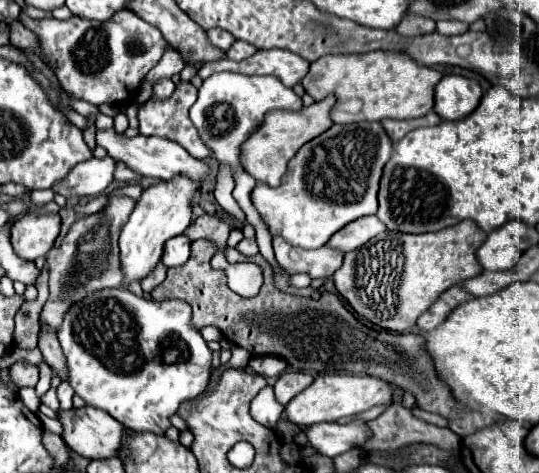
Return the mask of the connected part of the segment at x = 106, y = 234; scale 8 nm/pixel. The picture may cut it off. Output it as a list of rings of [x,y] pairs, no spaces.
[[[110,197],[108,207],[104,207],[100,213],[76,221],[64,237],[62,245],[54,247],[48,253],[46,261],[50,263],[50,299],[40,313],[40,323],[46,323],[54,331],[58,331],[66,311],[70,309],[70,303],[78,303],[78,299],[84,299],[88,293],[112,289],[122,283],[118,235],[122,231],[122,225],[126,225],[126,219],[132,213],[134,205],[136,203],[128,197]]]

